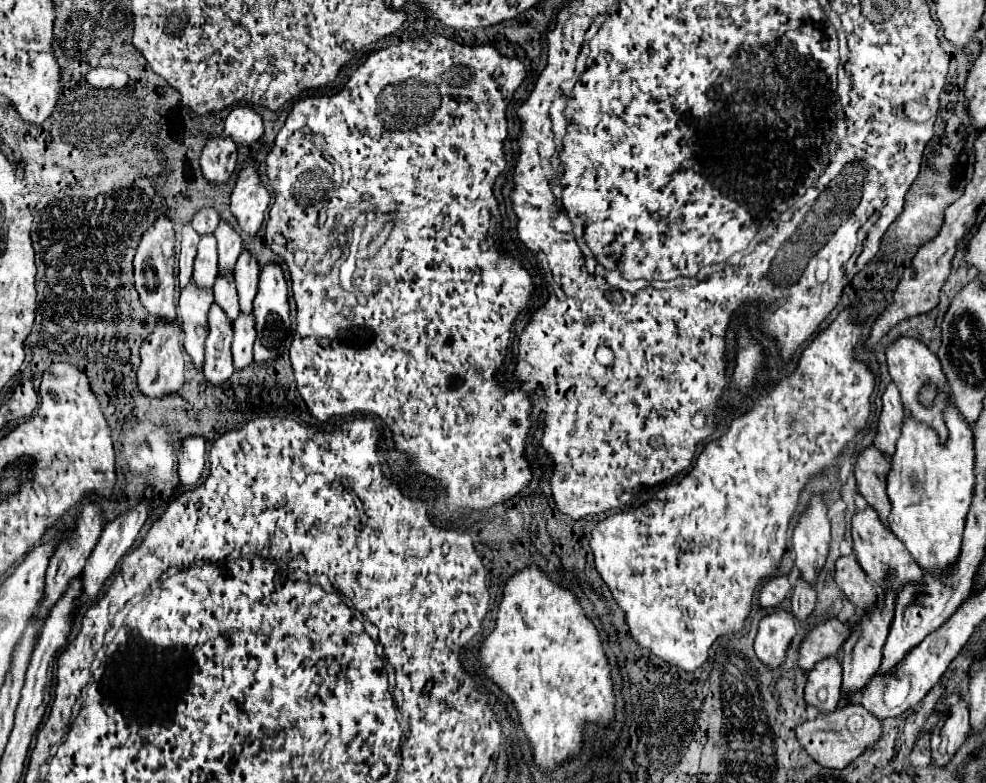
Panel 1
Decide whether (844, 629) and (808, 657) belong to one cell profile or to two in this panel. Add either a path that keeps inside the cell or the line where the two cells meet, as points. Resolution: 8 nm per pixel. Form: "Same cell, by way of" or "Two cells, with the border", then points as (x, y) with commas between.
Same cell, by way of (828, 646)

